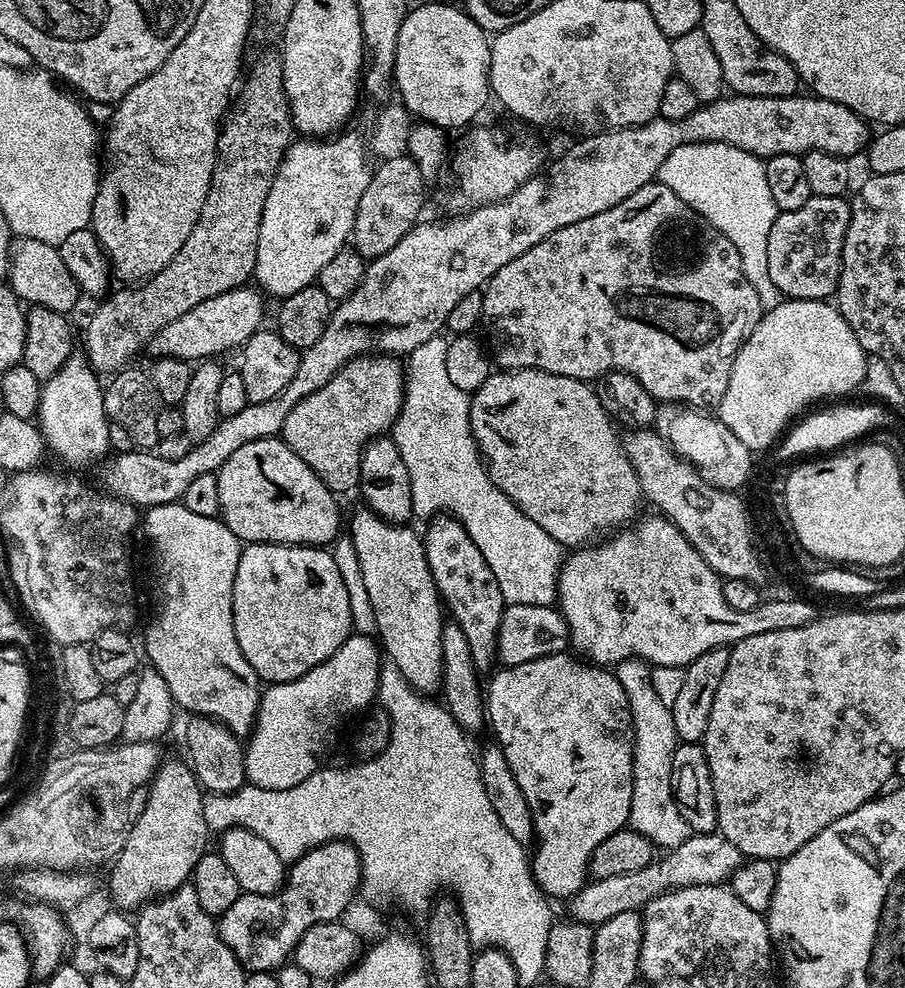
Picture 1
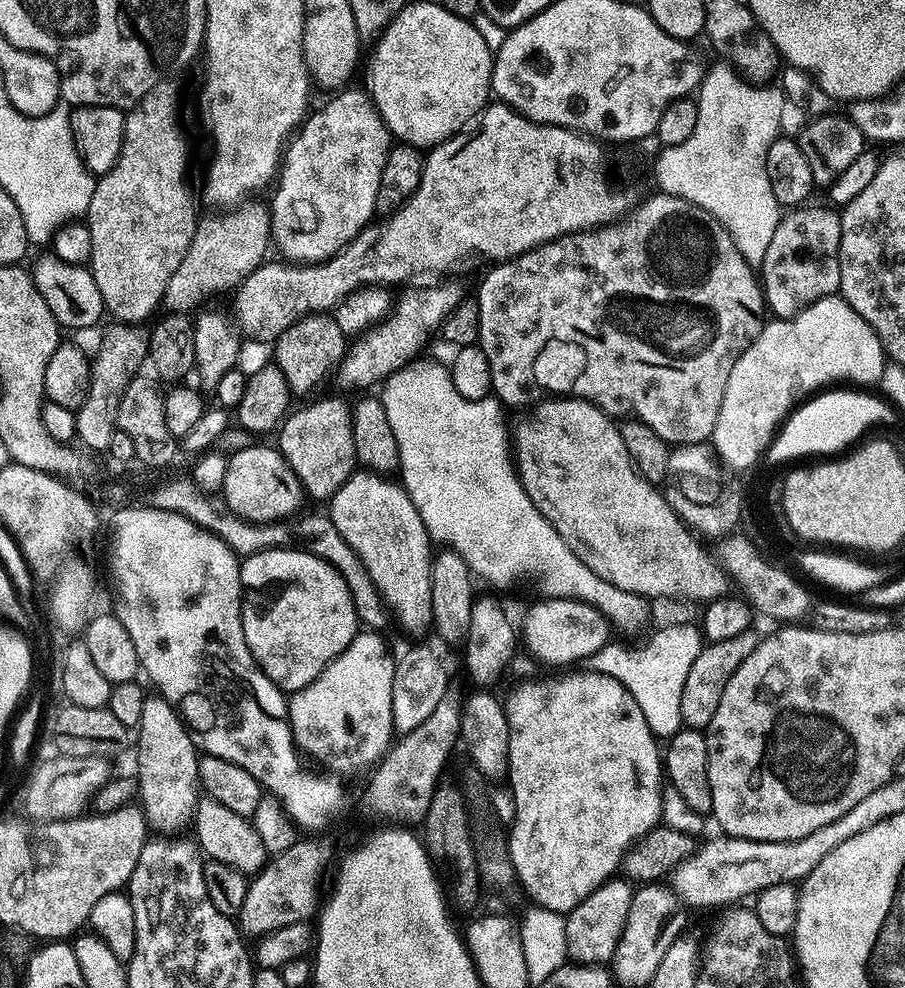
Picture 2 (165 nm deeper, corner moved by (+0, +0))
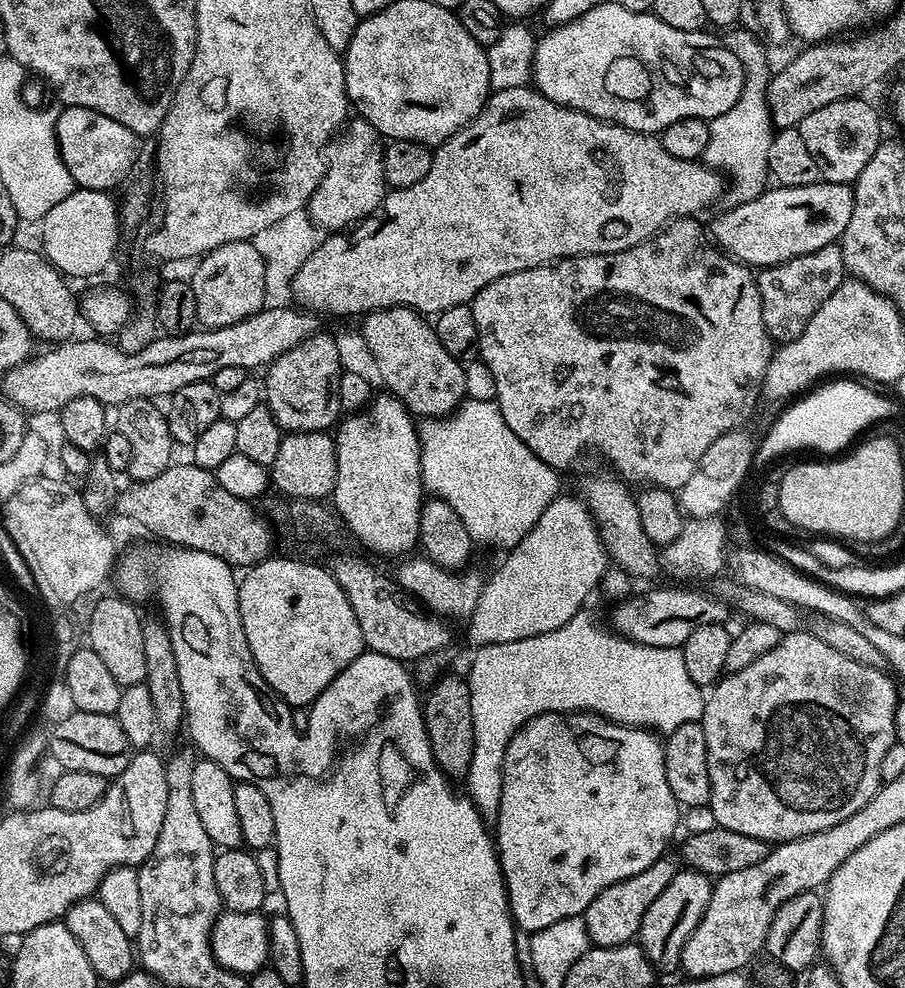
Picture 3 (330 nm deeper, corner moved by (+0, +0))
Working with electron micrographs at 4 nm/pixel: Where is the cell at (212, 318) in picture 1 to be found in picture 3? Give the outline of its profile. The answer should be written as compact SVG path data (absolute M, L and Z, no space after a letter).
M525 86L514 89L498 89L489 95L488 100L484 103L483 110L481 110L462 131L453 134L446 143L439 145L439 147L433 151L430 174L426 174L426 178L422 178L422 182L414 182L414 186L406 186L405 188L397 188L389 191L387 195L385 195L384 201L381 202L379 209L373 212L372 215L365 216L363 220L347 230L340 230L335 234L325 235L321 244L318 245L308 258L306 258L305 262L301 264L300 269L293 274L290 281L290 296L293 301L296 299L297 302L300 303L297 305L299 305L301 309L307 310L313 314L329 312L332 316L358 315L357 317L359 317L361 314L376 312L380 308L412 308L415 312L421 314L429 314L428 312L432 312L431 314L439 314L446 310L450 310L459 304L471 305L472 299L474 299L486 286L490 286L490 282L494 282L506 274L514 274L515 272L521 272L522 270L537 268L543 264L550 264L557 260L562 260L566 256L593 256L599 252L621 252L630 246L638 246L642 241L649 240L652 236L655 236L665 224L673 220L688 218L693 214L700 214L696 212L702 211L703 208L710 207L716 200L716 176L717 173L703 162L683 160L682 158L674 158L674 154L666 154L666 150L660 145L659 139L657 139L655 135L647 132L631 132L629 128L623 128L617 124L609 124L606 120L599 120L597 116L588 116L585 112L579 112L573 108L567 108L561 104L556 104L554 101L536 91L535 87Z

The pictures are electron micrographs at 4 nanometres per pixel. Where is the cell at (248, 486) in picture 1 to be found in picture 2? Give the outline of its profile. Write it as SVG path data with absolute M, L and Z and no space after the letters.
M275 447L240 448L228 456L222 499L228 509L243 520L253 520L259 524L268 524L271 520L283 521L299 506L300 496L300 483Z

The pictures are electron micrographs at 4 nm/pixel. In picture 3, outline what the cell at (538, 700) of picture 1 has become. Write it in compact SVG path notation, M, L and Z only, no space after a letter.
M543 712L510 738L494 843L508 892L508 910L517 929L531 934L562 918L583 916L606 886L642 874L667 853L668 839L681 827L682 808L670 794L664 746L655 738L649 729L615 724L586 712Z

